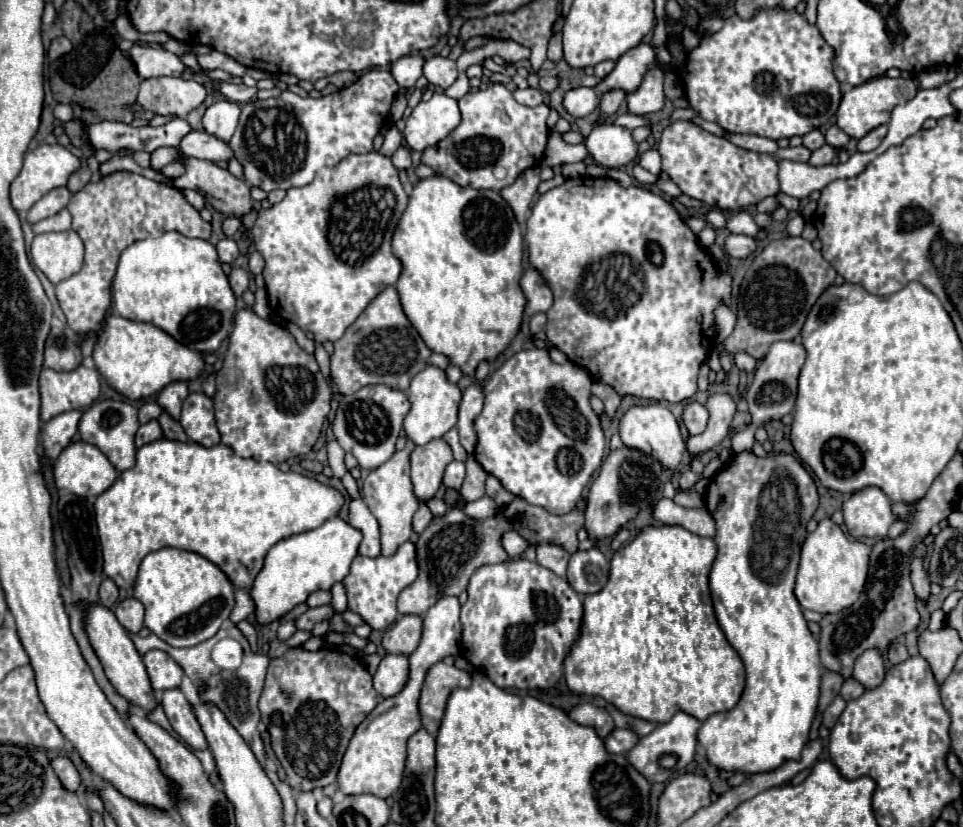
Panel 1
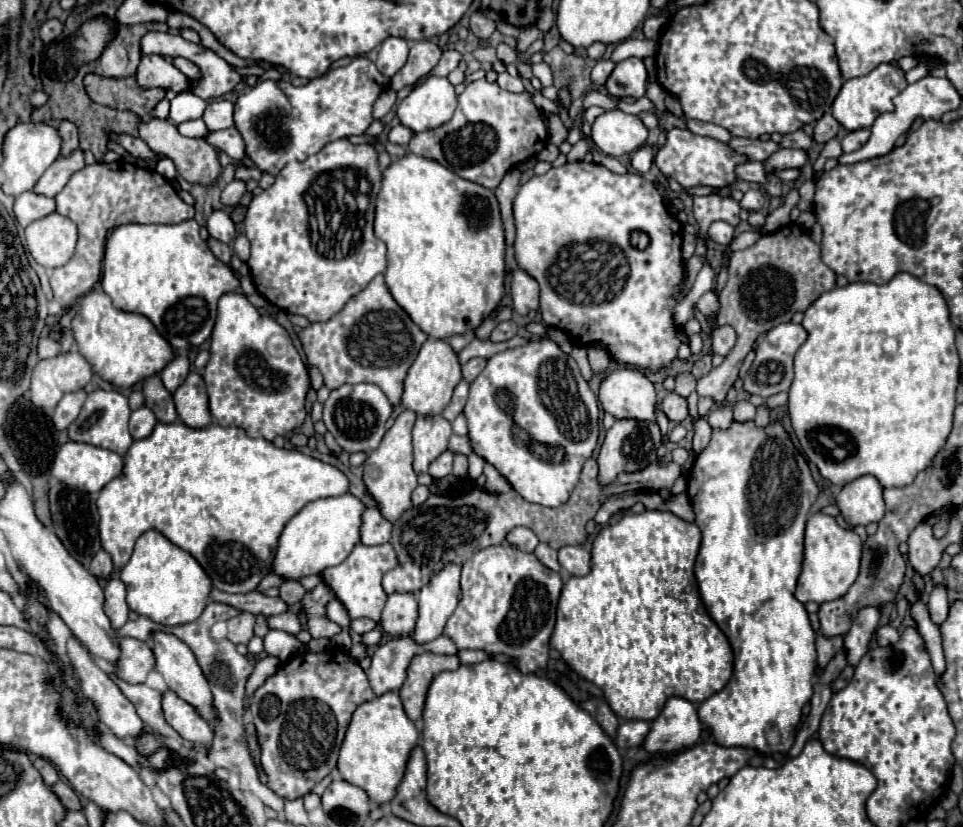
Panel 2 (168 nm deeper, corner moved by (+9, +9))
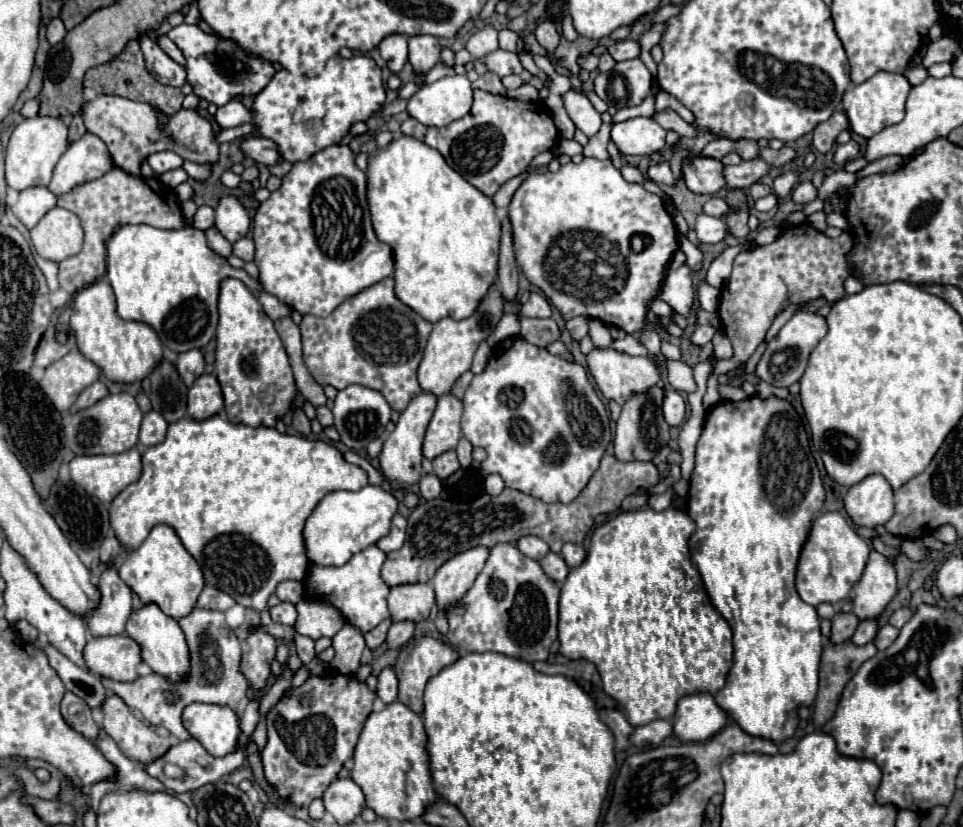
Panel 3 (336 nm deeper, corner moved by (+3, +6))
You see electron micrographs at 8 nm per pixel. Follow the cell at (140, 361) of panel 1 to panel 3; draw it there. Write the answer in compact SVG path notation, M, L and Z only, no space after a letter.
M99 279L89 287L81 289L73 299L73 315L71 315L71 329L77 337L79 351L93 361L109 381L115 383L135 383L143 381L157 363L163 359L163 345L147 323L125 321L115 311L115 297L113 289L107 281Z

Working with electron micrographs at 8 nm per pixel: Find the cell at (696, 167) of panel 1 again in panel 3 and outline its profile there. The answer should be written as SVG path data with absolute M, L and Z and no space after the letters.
M705 155L685 157L681 163L685 185L693 193L701 193L701 195L715 195L727 185L723 171L725 165L719 159L705 157Z

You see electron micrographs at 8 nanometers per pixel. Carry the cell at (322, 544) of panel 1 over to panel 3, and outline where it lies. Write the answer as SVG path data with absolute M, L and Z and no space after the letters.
M365 485L359 491L333 491L323 497L303 527L305 555L311 565L341 567L355 553L377 543L389 533L391 517L397 511L397 499L377 485Z

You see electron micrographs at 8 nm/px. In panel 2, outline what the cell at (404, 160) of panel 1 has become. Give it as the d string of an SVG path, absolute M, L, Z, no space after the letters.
M397 124L397 126L393 126L389 130L389 140L395 142L395 144L401 144L401 146L407 146L411 136L413 136L413 132L407 126L403 126L403 124Z

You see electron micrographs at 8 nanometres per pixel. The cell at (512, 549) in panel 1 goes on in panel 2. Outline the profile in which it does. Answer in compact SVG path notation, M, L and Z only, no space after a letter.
M523 526L513 528L513 530L507 534L507 540L509 540L513 546L517 546L519 550L523 550L523 552L533 552L535 546L537 546L537 536L535 536L529 528L523 528Z

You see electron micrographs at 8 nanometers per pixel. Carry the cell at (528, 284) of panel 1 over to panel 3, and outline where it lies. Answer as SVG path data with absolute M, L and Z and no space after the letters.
M533 291L529 301L521 307L521 317L551 317L551 305L541 293Z

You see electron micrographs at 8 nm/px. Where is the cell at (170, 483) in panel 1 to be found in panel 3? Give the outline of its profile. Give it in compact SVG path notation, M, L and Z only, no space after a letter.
M215 415L215 417L209 417L205 421L195 421L195 419L179 419L177 423L171 423L169 429L167 429L167 437L163 443L159 445L153 445L149 449L143 451L143 471L141 471L141 477L139 481L127 485L111 503L109 507L109 521L111 521L111 529L115 533L115 537L119 539L119 543L127 549L127 551L135 551L143 539L149 535L149 531L155 527L155 525L169 525L175 529L177 537L181 539L181 543L185 545L185 549L195 557L195 561L199 563L203 575L205 575L205 583L231 595L239 605L243 607L251 607L251 609L257 609L257 611L267 611L267 599L271 593L275 593L275 587L281 583L281 581L287 581L287 579L305 579L307 575L307 569L309 569L309 561L305 559L305 549L303 549L303 525L305 525L305 519L311 515L311 511L315 509L315 505L327 495L327 493L333 493L333 491L359 491L361 487L367 485L367 475L363 469L347 463L343 459L343 455L329 443L323 443L323 441L309 441L305 437L295 437L295 435L281 435L277 429L269 429L269 427L247 427L247 425L235 425L231 421L227 421L225 417L221 415Z

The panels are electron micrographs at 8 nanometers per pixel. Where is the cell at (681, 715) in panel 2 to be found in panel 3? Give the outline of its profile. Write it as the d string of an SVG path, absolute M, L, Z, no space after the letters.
M709 693L681 697L673 717L677 717L673 719L673 735L685 743L701 743L727 723L725 711Z

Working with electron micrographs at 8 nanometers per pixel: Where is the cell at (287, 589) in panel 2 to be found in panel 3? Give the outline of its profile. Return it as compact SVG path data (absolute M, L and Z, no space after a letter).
M281 581L279 585L277 585L277 597L281 599L281 601L287 601L287 603L299 603L301 599L303 599L303 593L305 593L305 589L303 589L303 583L301 581Z

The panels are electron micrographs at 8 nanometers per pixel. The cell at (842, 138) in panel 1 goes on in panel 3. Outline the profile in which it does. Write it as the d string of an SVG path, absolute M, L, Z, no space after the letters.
M833 113L825 123L819 123L813 131L813 145L819 153L829 153L835 145L835 139L841 131L849 129L845 113Z

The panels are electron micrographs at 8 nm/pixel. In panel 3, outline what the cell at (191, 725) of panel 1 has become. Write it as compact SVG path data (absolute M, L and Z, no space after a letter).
M191 703L183 711L183 727L215 757L237 747L239 717L229 707Z

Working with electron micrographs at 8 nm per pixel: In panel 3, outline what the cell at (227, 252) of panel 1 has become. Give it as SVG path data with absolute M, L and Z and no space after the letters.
M223 197L215 209L215 227L219 229L219 233L235 243L237 239L245 237L249 231L251 219L247 209L235 199L235 197Z

